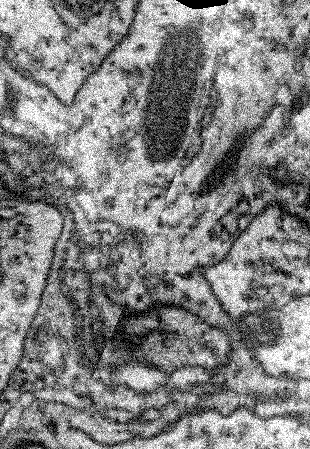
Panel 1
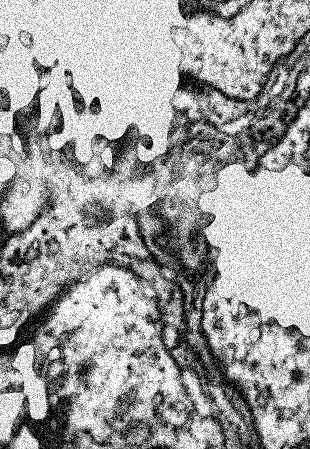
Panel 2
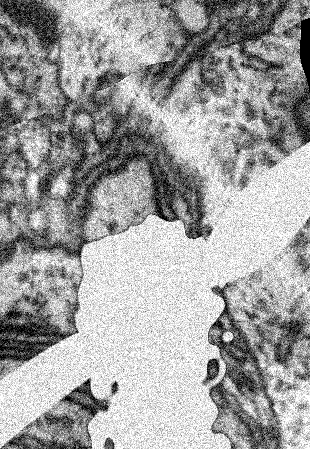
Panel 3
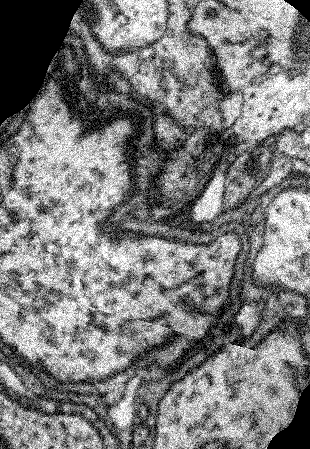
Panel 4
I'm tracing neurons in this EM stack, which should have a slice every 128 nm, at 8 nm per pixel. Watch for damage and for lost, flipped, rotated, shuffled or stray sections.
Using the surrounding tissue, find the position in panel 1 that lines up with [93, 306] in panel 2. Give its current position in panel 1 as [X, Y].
[194, 147]

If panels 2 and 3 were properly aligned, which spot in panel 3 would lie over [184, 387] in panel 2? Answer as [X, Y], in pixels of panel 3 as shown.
[204, 39]

